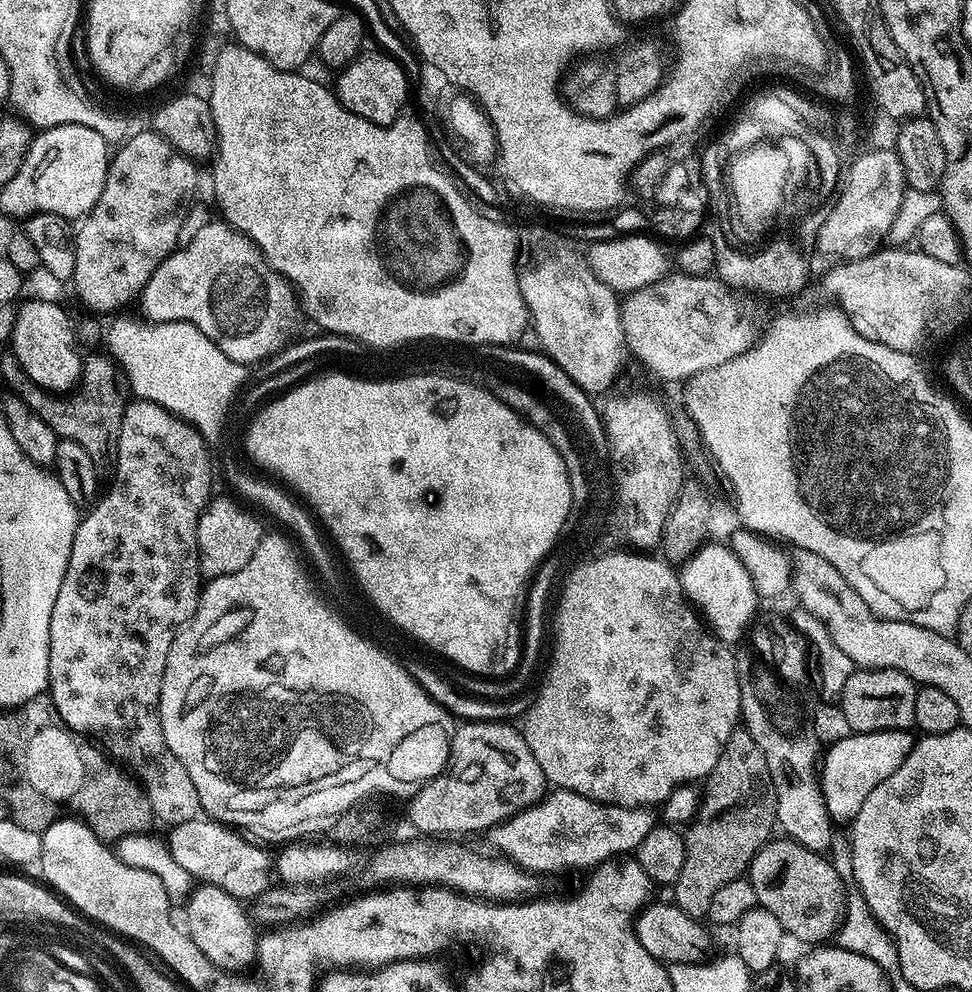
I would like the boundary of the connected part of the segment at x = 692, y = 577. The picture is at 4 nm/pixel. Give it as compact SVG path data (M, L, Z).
M716 542L716 558L712 558L712 566L704 560L708 558L702 558L702 562L698 562L696 566L692 564L690 574L686 574L683 567L679 569L680 585L684 588L685 597L696 597L696 600L699 600L698 606L704 605L705 609L711 612L718 640L723 644L736 646L744 635L749 635L748 627L756 616L758 597L752 575L746 570L746 566L742 566L731 547L724 542Z

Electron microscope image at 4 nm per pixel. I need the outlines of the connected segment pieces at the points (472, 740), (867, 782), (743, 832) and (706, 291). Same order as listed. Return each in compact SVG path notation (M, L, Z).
M473 720L471 722L461 723L453 731L452 745L450 746L450 754L448 755L448 765L433 780L423 785L415 796L407 801L408 820L418 831L425 832L428 836L460 836L463 832L480 832L480 834L484 834L495 824L501 824L502 821L508 820L515 812L520 812L523 808L528 808L531 804L536 804L539 800L544 799L546 795L546 781L542 774L542 766L538 766L534 754L530 754L530 746L526 746L523 735L517 729L515 732L511 728L512 726L511 723L501 722L499 720Z
M858 732L834 744L827 745L822 763L818 768L818 781L824 804L831 812L833 821L850 822L862 810L862 802L870 798L870 790L878 782L886 782L910 754L914 740L903 732Z
M738 726L732 731L722 750L722 758L718 758L718 766L714 766L712 773L706 777L704 786L704 792L702 788L702 797L698 802L698 811L683 833L686 862L682 865L682 874L678 874L678 882L674 885L676 907L683 910L687 916L695 918L707 917L712 899L718 894L718 890L722 890L728 882L741 879L747 873L760 847L773 839L778 828L776 791L770 778L770 766L766 766L766 758L747 728Z
M669 274L623 297L620 321L625 345L660 380L684 382L702 370L722 366L730 358L738 358L758 339L751 306L736 296L739 295L712 274Z

